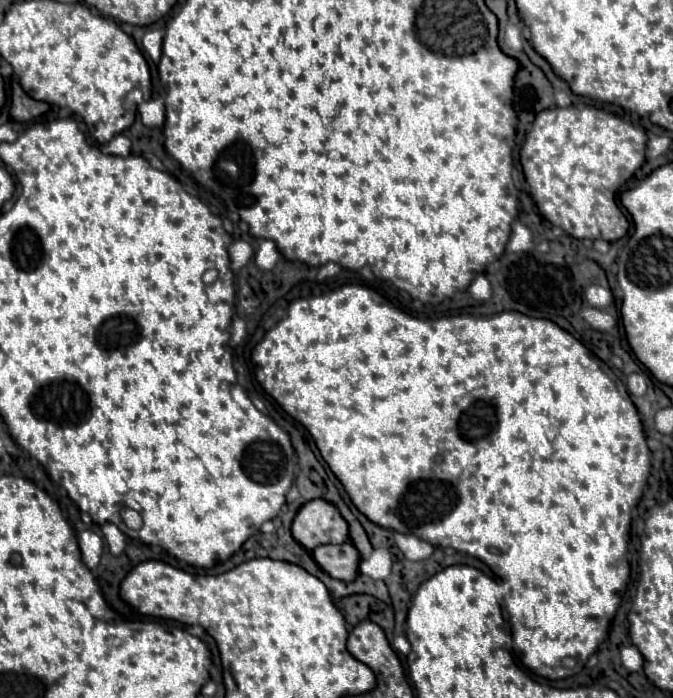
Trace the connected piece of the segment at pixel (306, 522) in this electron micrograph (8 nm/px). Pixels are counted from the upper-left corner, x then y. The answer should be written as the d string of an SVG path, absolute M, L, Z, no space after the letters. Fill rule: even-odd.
M314 499L300 507L292 521L292 537L308 551L318 545L344 543L348 539L348 525L340 511L324 501Z

